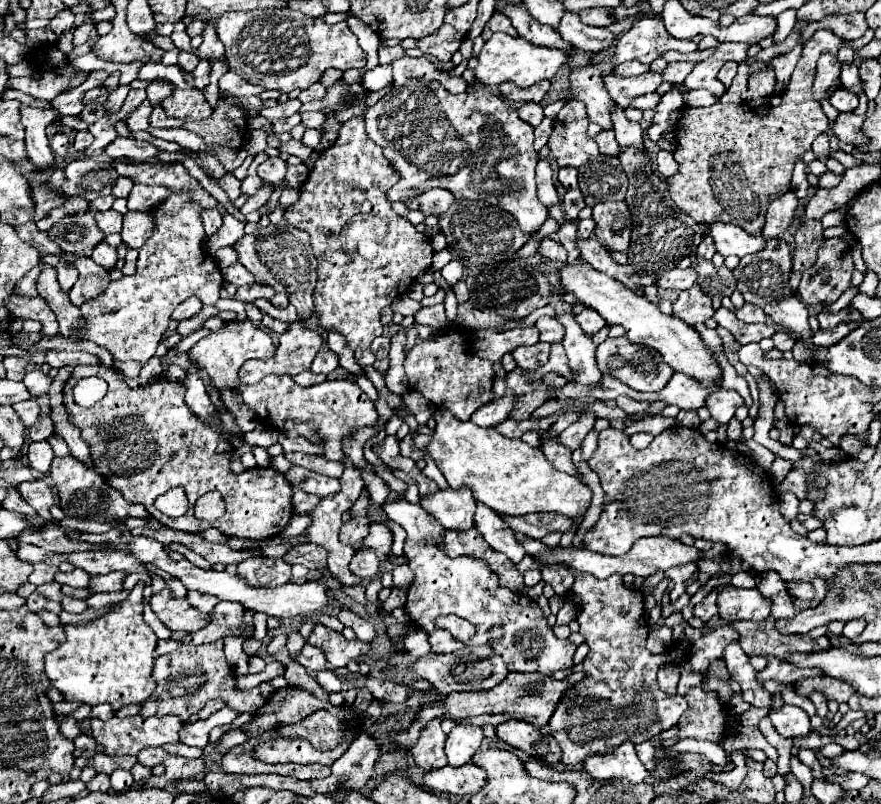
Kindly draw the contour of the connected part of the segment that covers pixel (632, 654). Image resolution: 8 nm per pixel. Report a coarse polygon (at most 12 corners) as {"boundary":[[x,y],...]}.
{"boundary":[[570,567],[590,651],[548,727],[574,767],[674,727],[644,595]]}

